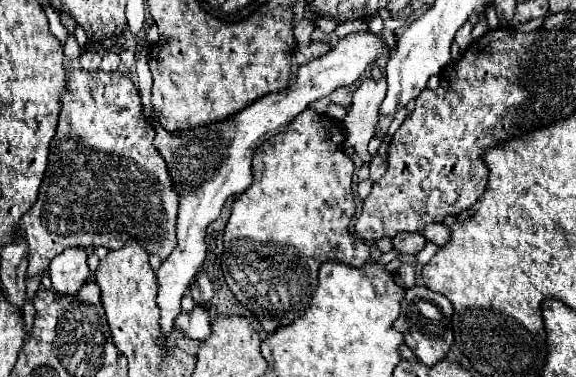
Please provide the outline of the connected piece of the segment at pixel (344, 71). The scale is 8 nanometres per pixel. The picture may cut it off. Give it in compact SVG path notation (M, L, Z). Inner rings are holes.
M363 31L355 35L347 35L337 41L337 45L323 57L311 59L309 63L299 67L295 85L285 91L269 93L257 101L253 101L247 109L241 109L233 117L223 119L221 123L211 123L203 127L191 127L185 131L169 133L161 125L155 125L155 147L167 163L171 183L179 193L179 215L177 215L177 247L157 269L157 307L161 309L159 327L165 337L175 329L175 317L181 313L181 297L187 287L195 281L197 273L203 267L207 245L205 231L207 225L213 223L223 203L229 197L243 193L253 183L251 159L257 147L271 139L277 133L283 133L293 119L303 113L311 101L327 97L333 89L341 85L351 85L367 75L369 67L377 61L381 53L389 53L381 39L373 33ZM275 109L275 111L273 111Z

